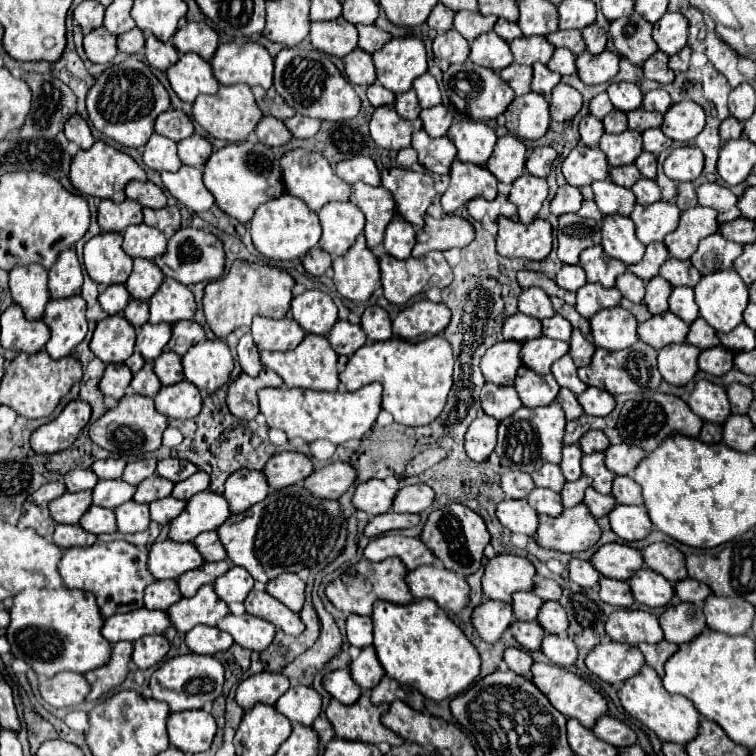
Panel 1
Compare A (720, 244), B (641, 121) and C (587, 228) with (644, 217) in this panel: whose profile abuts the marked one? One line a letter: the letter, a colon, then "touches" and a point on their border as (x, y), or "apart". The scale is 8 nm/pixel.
A: apart
B: apart
C: apart

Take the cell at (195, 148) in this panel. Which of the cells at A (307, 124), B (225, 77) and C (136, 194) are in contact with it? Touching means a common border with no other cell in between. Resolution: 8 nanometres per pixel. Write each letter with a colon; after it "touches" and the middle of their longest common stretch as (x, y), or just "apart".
A: apart
B: apart
C: apart

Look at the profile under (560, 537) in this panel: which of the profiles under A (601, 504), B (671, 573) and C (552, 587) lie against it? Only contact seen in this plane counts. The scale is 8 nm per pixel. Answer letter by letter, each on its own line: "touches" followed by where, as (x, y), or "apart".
A: touches (589, 510)
B: apart
C: apart

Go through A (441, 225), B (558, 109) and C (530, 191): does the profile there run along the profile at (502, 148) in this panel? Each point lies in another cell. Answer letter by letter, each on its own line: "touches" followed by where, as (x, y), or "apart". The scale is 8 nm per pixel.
A: apart
B: apart
C: touches (517, 176)

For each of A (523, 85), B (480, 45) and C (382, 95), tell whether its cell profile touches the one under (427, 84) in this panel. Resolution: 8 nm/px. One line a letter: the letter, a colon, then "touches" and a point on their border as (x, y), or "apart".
A: apart
B: apart
C: apart

